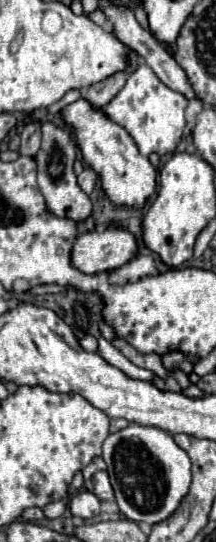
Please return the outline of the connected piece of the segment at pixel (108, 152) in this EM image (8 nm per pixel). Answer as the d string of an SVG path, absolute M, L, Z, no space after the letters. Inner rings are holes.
M79 99L71 105L67 105L65 109L61 109L61 119L77 135L75 137L77 147L81 149L83 159L87 161L87 165L95 173L99 173L101 185L103 185L107 197L115 205L143 207L145 201L155 191L155 175L157 173L155 173L155 167L149 163L149 159L139 153L139 149L133 143L131 135L123 127L113 123L105 115L103 109L93 107L91 101L87 101L87 99Z

